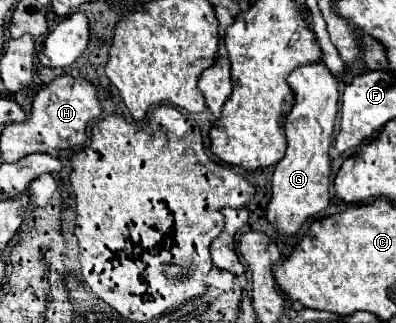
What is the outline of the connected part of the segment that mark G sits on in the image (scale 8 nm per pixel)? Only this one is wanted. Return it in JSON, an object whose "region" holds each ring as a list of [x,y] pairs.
{"region":[[[324,62],[296,68],[288,76],[288,84],[296,94],[296,102],[290,114],[284,118],[288,150],[272,176],[272,200],[266,210],[266,220],[280,236],[296,234],[306,218],[322,212],[330,204],[330,144],[340,98],[338,84],[326,70]]]}

